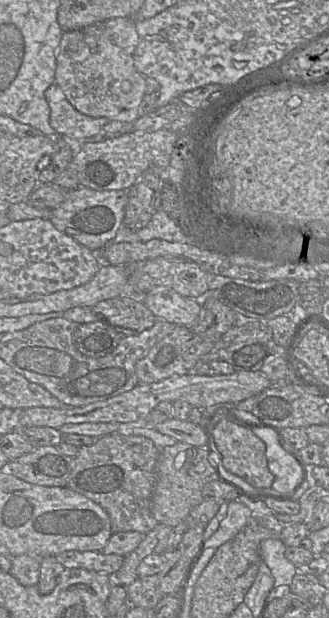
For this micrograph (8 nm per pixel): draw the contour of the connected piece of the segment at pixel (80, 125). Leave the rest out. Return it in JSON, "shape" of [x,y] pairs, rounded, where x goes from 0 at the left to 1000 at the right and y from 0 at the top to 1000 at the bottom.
{"shape":[[[167,133],[140,144],[134,155],[152,175],[155,206],[176,220],[222,233],[301,230],[404,214],[404,197],[395,197],[377,199],[359,214],[322,215],[313,204],[334,194],[322,189],[274,189],[234,180]]]}

